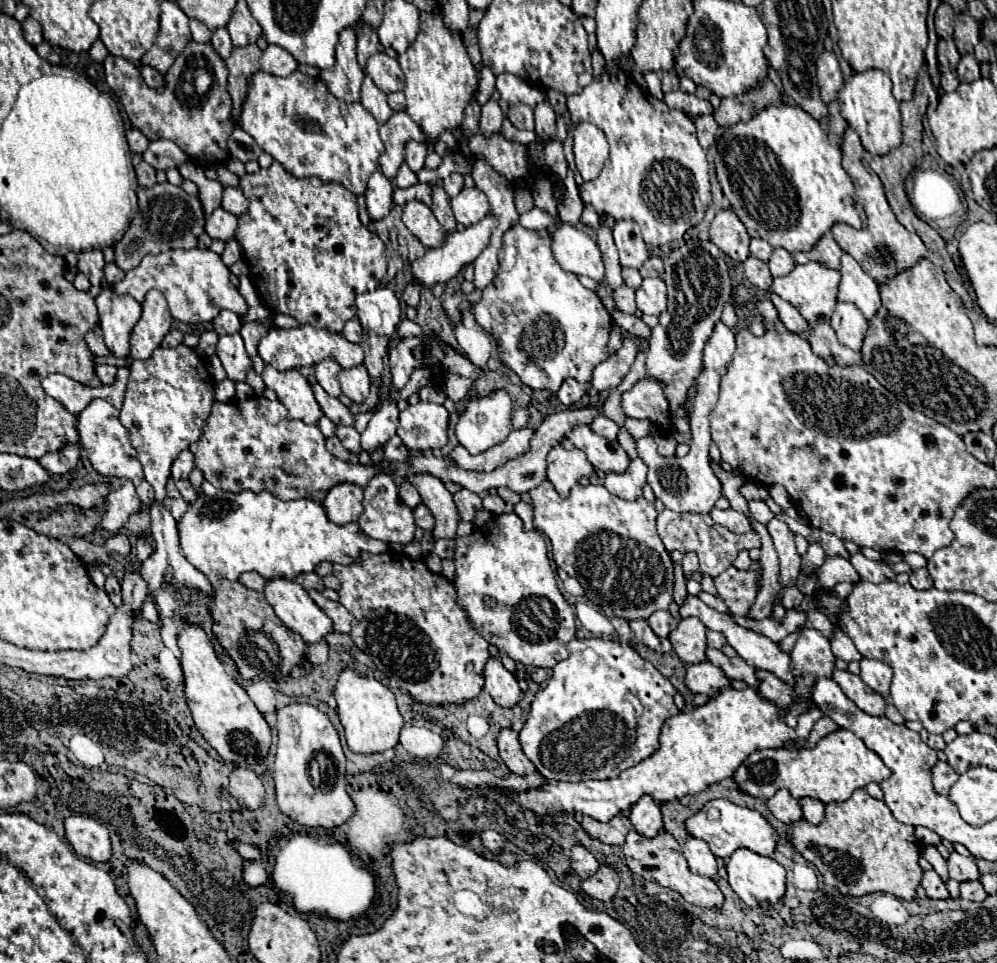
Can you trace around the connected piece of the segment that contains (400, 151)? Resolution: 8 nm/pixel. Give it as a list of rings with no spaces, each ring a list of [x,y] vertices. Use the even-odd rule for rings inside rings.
[[[397,111],[387,123],[381,125],[379,133],[385,143],[385,151],[379,155],[379,169],[389,181],[393,181],[405,157],[405,143],[411,139],[427,143],[427,137],[405,111]]]

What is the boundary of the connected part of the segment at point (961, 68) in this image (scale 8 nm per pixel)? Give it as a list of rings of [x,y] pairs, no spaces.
[[[963,55],[957,65],[957,77],[960,82],[972,82],[981,77],[980,65],[974,55]]]

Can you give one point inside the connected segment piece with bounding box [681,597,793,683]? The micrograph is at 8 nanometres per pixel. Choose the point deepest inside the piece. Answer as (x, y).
(759, 651)

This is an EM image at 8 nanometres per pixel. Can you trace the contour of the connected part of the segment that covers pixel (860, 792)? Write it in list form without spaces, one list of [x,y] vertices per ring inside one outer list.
[[[857,789],[843,803],[827,803],[821,825],[809,825],[805,819],[789,823],[787,835],[793,849],[823,875],[823,883],[841,895],[863,897],[869,893],[891,893],[905,901],[917,897],[923,869],[917,863],[921,845],[915,829],[895,821],[889,807],[873,799],[865,789]]]

